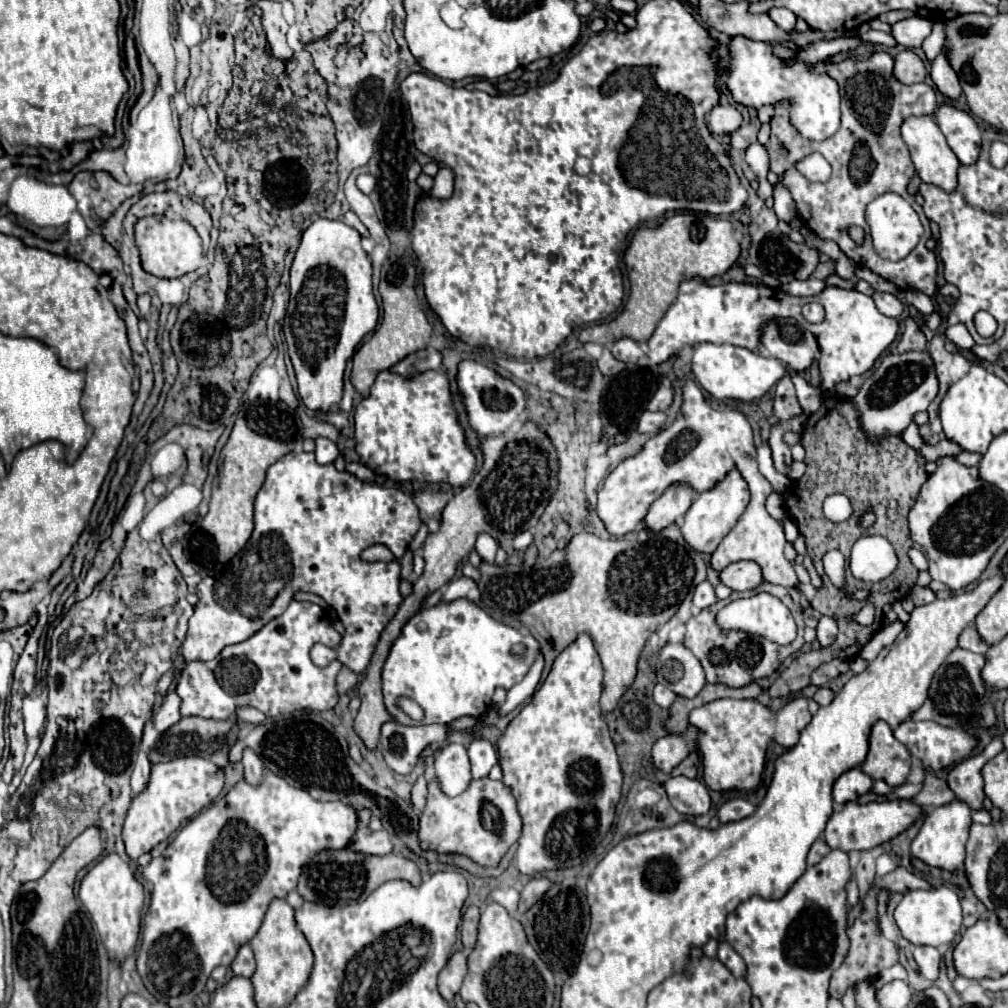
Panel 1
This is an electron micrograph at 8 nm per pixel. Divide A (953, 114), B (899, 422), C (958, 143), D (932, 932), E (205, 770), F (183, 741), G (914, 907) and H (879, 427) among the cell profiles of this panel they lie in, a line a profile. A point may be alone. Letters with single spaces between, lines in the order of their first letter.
A C
B H
D G
E
F

